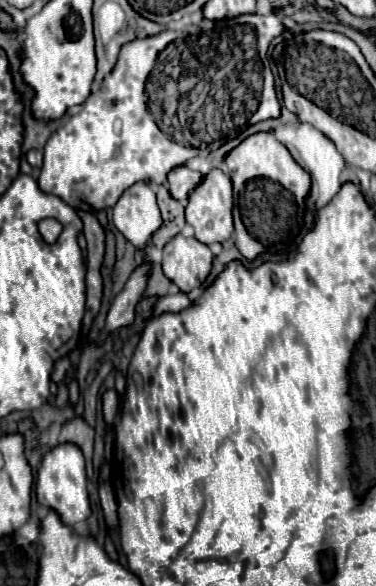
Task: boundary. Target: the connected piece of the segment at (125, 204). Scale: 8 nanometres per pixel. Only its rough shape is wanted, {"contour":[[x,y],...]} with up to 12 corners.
{"contour":[[131,185],[113,225],[143,251],[163,225],[153,189]]}

